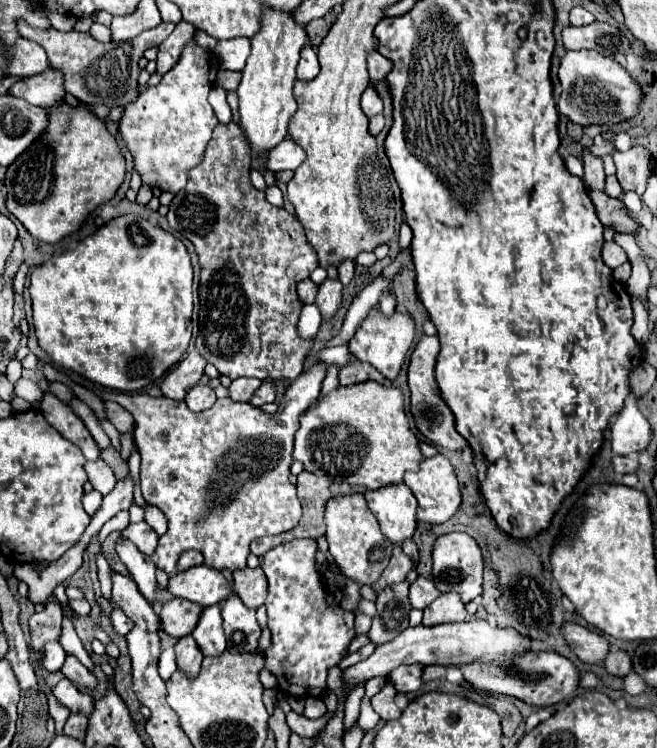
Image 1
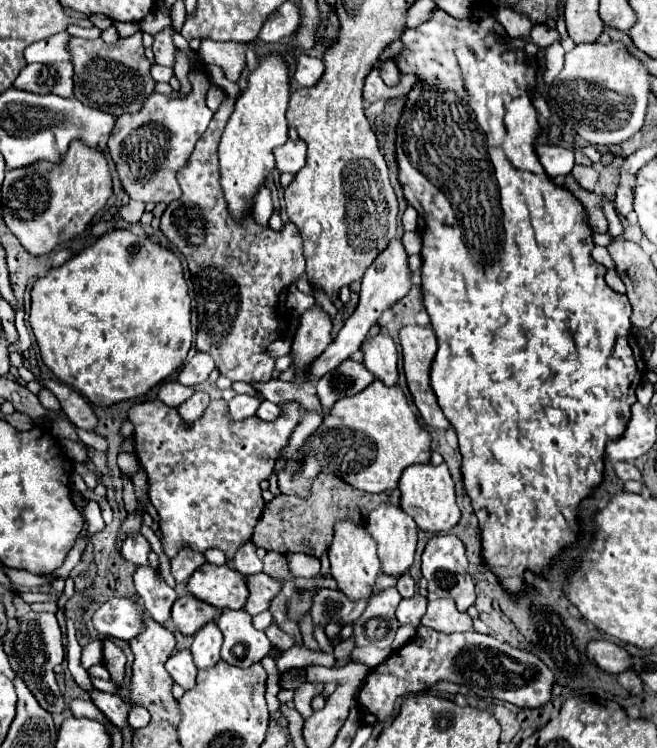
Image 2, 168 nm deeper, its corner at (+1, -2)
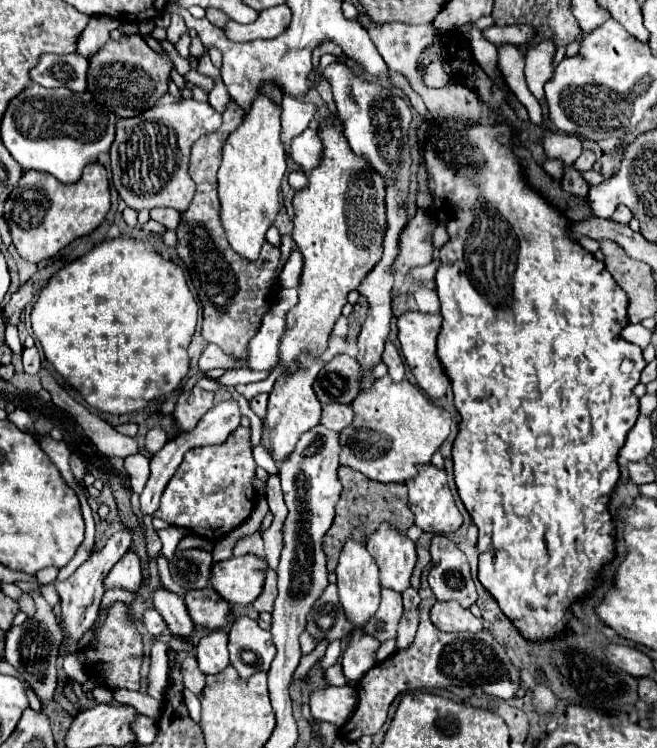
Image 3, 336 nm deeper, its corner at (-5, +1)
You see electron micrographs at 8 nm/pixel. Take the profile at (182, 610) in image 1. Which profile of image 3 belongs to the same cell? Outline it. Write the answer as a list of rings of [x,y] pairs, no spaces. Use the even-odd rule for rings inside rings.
[[[206,586],[204,590],[190,590],[186,594],[186,608],[194,624],[208,630],[224,628],[232,614],[230,604],[216,594],[212,586]]]

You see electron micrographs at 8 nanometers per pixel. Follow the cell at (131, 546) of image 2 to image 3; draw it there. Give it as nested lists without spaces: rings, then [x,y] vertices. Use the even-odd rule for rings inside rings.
[[[132,550],[122,556],[122,560],[108,572],[104,578],[106,590],[110,588],[124,588],[130,592],[138,592],[142,584],[142,574],[140,574],[140,558]]]

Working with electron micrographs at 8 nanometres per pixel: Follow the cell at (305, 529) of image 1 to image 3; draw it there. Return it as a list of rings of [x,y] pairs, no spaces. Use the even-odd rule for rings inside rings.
[[[342,466],[340,472],[340,482],[344,486],[342,498],[336,506],[336,518],[332,528],[326,534],[324,540],[324,548],[326,548],[326,556],[328,556],[328,572],[334,572],[340,550],[344,546],[346,540],[356,540],[366,544],[368,538],[380,528],[380,524],[388,522],[390,526],[394,526],[400,534],[406,534],[410,530],[410,526],[414,524],[414,514],[408,508],[408,490],[406,484],[382,484],[382,482],[374,482],[368,480],[364,474],[360,474],[358,470],[352,470],[350,466]]]

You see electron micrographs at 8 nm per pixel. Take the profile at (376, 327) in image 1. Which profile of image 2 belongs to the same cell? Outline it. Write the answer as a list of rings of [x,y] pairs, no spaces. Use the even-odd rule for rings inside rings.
[[[380,333],[362,345],[364,367],[376,375],[386,385],[396,385],[398,381],[398,349],[388,333]]]

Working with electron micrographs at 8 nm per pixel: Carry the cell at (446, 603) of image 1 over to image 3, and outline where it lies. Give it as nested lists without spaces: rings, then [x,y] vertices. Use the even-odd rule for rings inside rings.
[[[436,602],[432,606],[430,618],[434,626],[442,632],[480,632],[482,620],[472,616],[468,608],[462,608],[458,602]]]

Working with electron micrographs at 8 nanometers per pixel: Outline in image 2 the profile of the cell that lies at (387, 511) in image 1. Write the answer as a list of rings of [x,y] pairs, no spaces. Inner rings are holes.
[[[380,503],[366,521],[368,531],[378,541],[378,557],[382,571],[402,575],[410,569],[416,551],[418,527],[400,505]]]

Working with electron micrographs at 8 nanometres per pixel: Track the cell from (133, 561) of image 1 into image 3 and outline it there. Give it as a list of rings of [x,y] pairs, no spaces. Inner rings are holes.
[[[164,588],[154,592],[154,608],[162,614],[162,618],[168,622],[168,630],[178,638],[190,638],[196,630],[186,606],[184,598],[176,596]]]

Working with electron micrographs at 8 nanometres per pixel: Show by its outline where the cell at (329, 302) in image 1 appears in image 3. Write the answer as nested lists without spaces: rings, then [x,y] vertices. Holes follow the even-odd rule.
[[[302,358],[298,370],[294,374],[284,374],[276,380],[270,400],[268,400],[268,416],[264,420],[264,430],[262,430],[262,446],[270,452],[270,456],[276,462],[284,462],[296,448],[296,442],[300,436],[314,426],[320,424],[322,416],[322,406],[312,390],[312,382],[318,376],[326,362],[322,358]]]

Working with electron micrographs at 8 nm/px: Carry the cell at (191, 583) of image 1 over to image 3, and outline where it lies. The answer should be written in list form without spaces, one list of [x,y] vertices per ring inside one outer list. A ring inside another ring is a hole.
[[[246,554],[214,564],[210,584],[230,604],[252,604],[264,586],[266,560]]]

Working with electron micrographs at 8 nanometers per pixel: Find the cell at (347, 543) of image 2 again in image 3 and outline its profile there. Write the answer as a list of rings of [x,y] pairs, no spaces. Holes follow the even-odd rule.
[[[346,542],[346,546],[340,552],[338,568],[338,594],[340,594],[340,606],[354,626],[364,626],[378,610],[380,604],[380,582],[378,582],[378,568],[374,566],[370,554],[366,554],[364,544],[360,542]]]

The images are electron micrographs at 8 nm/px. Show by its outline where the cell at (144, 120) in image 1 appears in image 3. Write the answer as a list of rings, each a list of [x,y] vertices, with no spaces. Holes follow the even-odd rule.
[[[164,94],[156,106],[134,118],[116,122],[116,140],[110,148],[112,182],[126,206],[134,210],[152,210],[168,206],[184,212],[194,198],[194,180],[188,174],[192,144],[218,130],[222,116],[210,106],[196,100],[176,100]]]

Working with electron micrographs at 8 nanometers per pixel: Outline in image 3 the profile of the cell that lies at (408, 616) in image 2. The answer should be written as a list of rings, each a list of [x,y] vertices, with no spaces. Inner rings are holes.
[[[406,610],[404,612],[400,626],[398,626],[398,634],[396,634],[396,652],[402,652],[412,644],[416,630],[418,630],[418,622],[420,622],[418,610]]]

